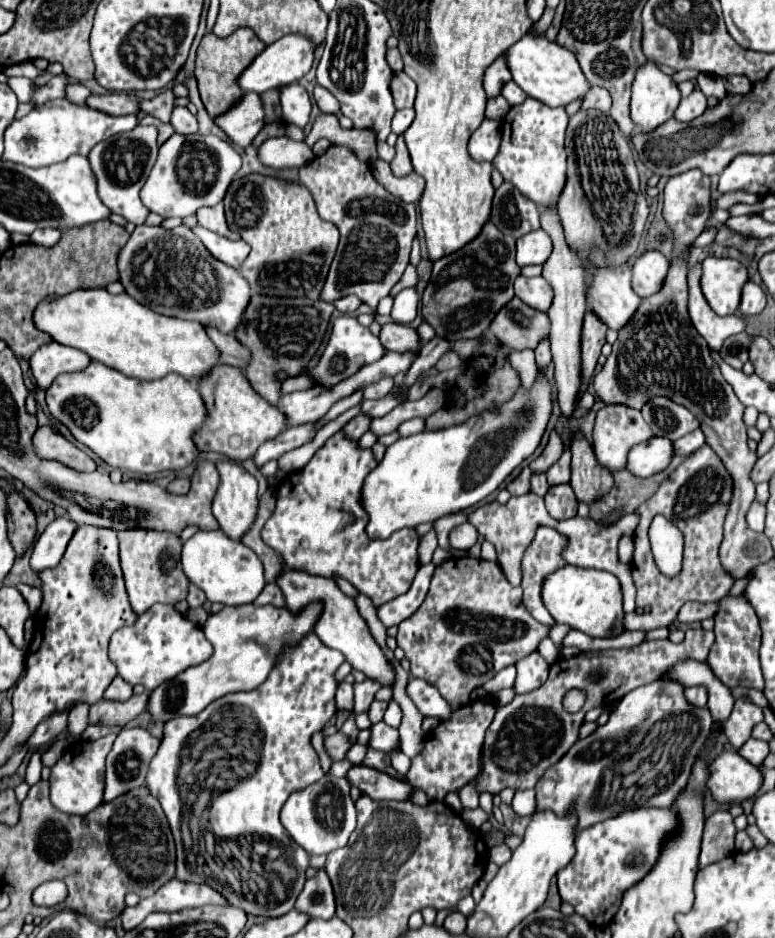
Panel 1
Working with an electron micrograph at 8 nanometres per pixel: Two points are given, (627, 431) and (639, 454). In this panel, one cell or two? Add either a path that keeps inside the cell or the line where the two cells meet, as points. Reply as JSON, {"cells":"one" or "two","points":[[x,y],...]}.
{"cells":"two","points":[[625,470],[627,456],[629,455],[630,449],[634,445],[637,445],[638,443],[648,441],[648,439],[651,439],[653,436]]}

